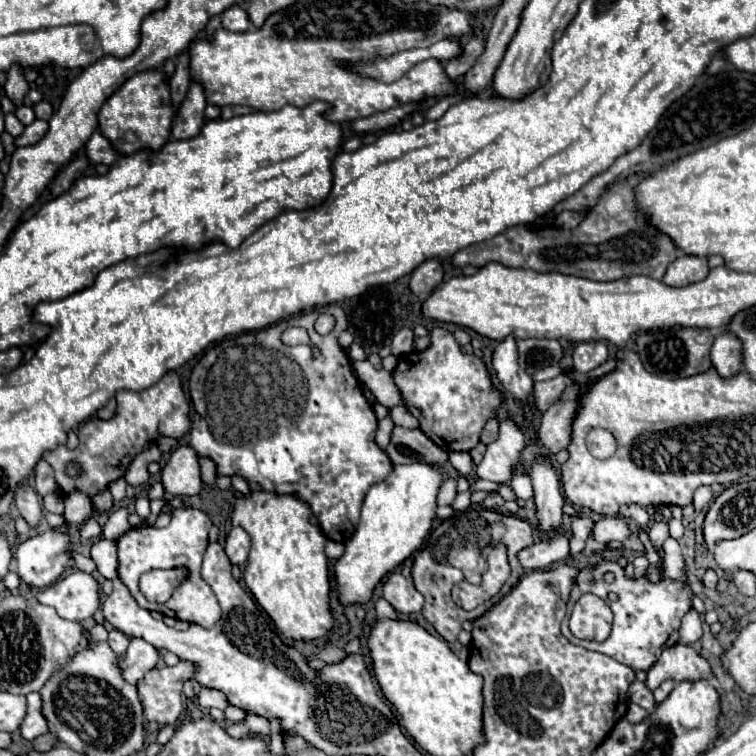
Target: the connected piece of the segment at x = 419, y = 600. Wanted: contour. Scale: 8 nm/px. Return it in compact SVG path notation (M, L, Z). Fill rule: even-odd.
M401 572L389 574L383 584L383 598L401 614L413 614L423 608L423 596Z

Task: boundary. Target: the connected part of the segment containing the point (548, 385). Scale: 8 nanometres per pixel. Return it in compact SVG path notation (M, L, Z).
M567 374L551 380L551 382L537 382L533 388L533 396L535 396L535 404L537 408L543 412L551 402L559 400L561 392L571 384L571 380L567 378Z

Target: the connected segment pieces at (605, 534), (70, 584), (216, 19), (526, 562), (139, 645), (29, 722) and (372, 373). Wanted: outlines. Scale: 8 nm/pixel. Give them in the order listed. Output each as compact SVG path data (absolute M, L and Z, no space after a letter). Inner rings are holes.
M605 516L605 518L595 522L593 536L595 536L597 542L603 542L603 544L609 544L613 540L623 542L631 536L629 520L621 518L621 516Z
M71 572L63 580L51 584L37 594L37 600L57 610L57 614L71 622L91 618L99 608L99 586L91 574Z
M231 6L227 8L223 14L219 16L213 16L205 28L205 32L211 36L211 32L215 28L233 28L233 30L247 30L251 26L249 22L249 16L245 12L245 8L241 6Z
M555 534L521 550L519 562L525 570L541 570L541 568L549 568L555 562L565 560L567 556L569 556L567 534Z
M131 638L127 654L121 656L119 664L123 668L125 680L129 680L131 684L137 684L149 670L157 666L157 660L159 660L159 654L155 646L151 646L143 638Z
M31 692L27 696L27 716L23 718L23 724L21 724L21 734L27 740L35 740L47 734L47 722L41 716L39 706L41 706L41 696L37 692Z
M353 362L353 368L355 368L359 380L371 388L371 392L375 394L379 404L383 404L385 408L393 408L393 406L403 404L401 390L393 382L391 372L379 370L371 362Z

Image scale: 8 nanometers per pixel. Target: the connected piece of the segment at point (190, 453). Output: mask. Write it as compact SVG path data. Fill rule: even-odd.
M181 444L177 446L165 468L161 470L165 492L171 496L195 496L201 492L201 472L199 472L199 460L191 446Z

